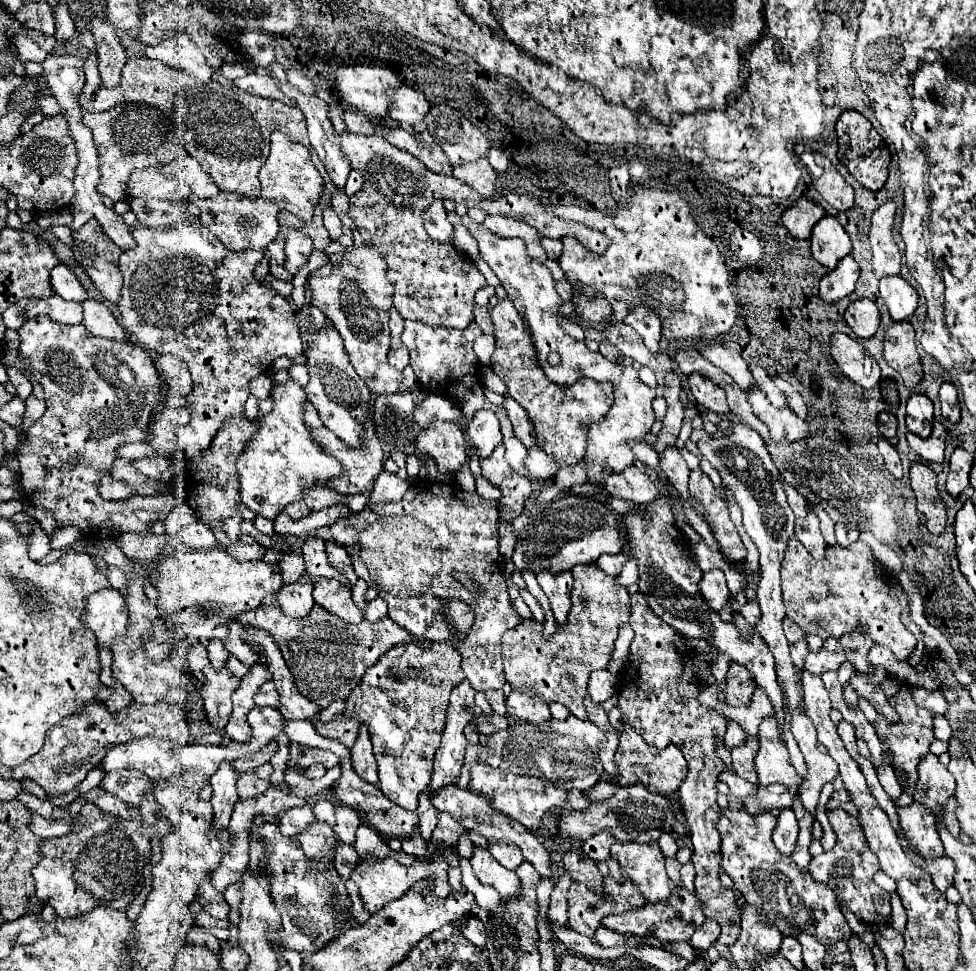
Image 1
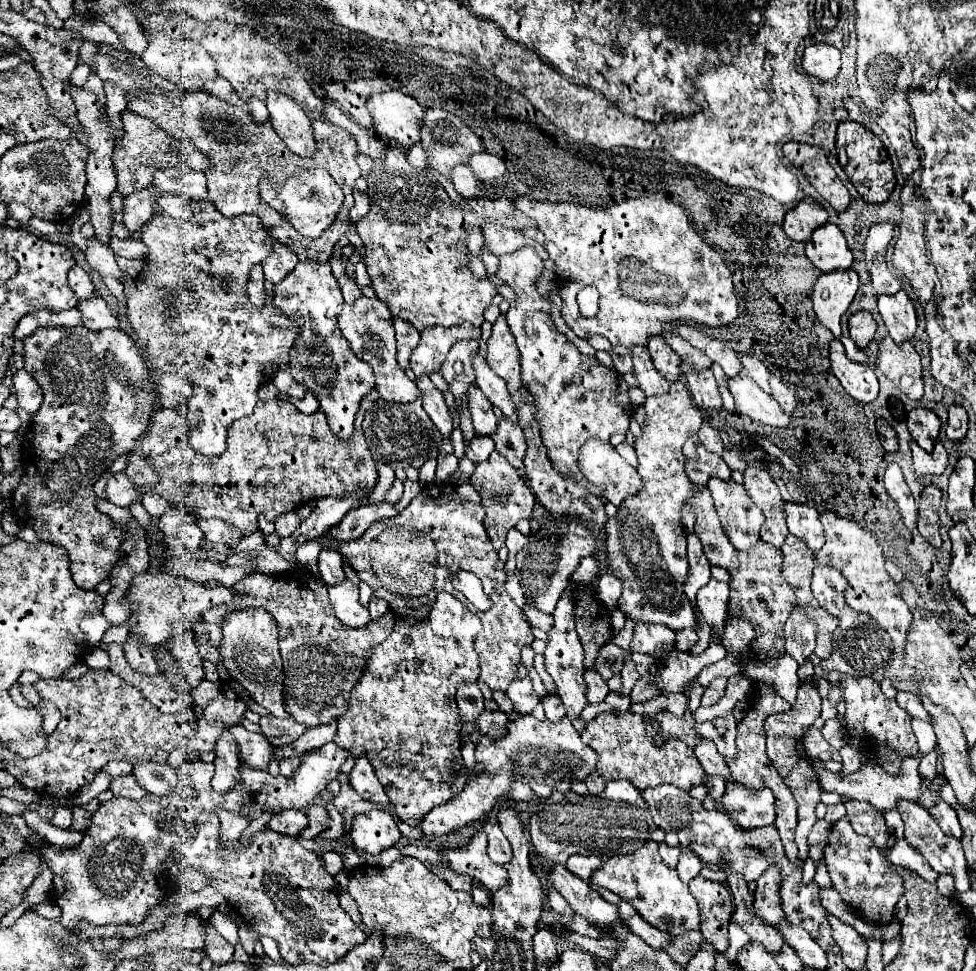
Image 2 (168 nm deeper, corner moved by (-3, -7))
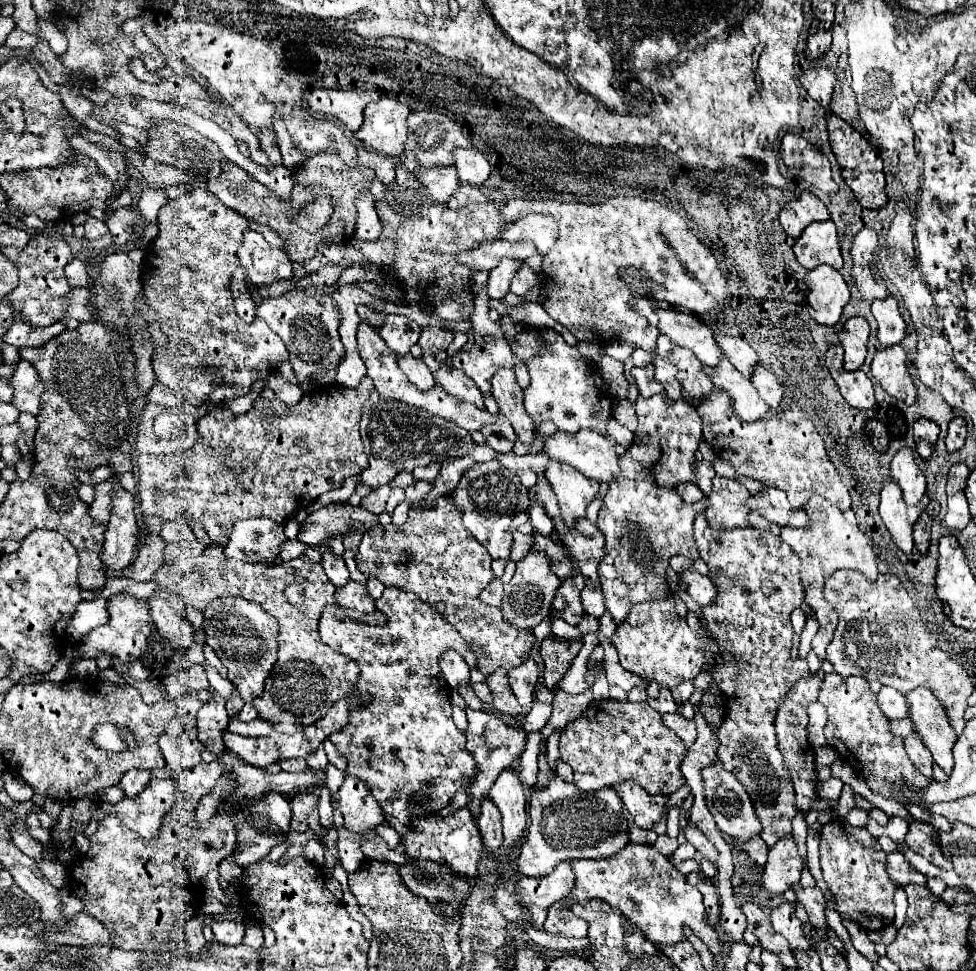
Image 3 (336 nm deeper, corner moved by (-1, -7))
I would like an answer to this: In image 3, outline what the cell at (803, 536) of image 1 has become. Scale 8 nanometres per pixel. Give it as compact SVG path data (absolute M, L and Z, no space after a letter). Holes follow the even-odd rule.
M766 487L752 495L746 505L780 527L806 527L806 513L802 509L794 509L788 503L786 493L776 487Z

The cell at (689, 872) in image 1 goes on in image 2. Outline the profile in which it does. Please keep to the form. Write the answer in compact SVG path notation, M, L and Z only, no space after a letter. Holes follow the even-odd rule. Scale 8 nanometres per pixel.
M688 851L680 853L680 863L676 871L684 883L690 883L700 873L700 869L702 869L702 863L700 859L696 859L696 855L688 855Z

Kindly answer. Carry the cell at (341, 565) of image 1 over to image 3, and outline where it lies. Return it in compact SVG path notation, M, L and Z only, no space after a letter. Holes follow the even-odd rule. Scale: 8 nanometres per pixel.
M326 551L324 557L322 557L322 567L328 575L328 579L336 585L336 587L342 587L350 581L350 573L348 573L348 567L344 563L342 557L334 555L332 551Z

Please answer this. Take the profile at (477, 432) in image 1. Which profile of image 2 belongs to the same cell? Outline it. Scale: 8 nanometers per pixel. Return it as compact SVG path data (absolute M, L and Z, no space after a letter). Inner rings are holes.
M476 385L470 387L468 397L470 397L468 407L472 413L476 435L494 435L498 427L498 417L494 415L490 401L484 397L484 393Z

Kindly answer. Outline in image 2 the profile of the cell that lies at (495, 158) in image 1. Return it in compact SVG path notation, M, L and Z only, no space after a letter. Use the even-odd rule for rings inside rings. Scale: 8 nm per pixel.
M476 153L476 155L472 155L470 167L472 167L472 171L476 171L476 177L480 177L482 181L496 179L496 177L506 173L504 161L498 159L496 155L490 155L490 153Z

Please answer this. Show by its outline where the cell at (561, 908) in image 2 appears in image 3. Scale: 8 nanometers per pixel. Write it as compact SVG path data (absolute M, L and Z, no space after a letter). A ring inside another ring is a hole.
M554 777L546 789L534 791L530 797L530 807L528 807L530 823L526 831L526 841L522 843L520 855L516 859L518 871L526 877L542 877L542 875L548 875L560 861L566 861L566 859L576 859L576 857L602 859L602 857L616 855L616 851L620 851L630 841L628 821L624 819L622 809L624 809L622 799L618 799L618 795L610 791L610 787L604 787L598 793L586 793L586 791L580 791L580 787L574 787L572 781L566 783L560 777Z

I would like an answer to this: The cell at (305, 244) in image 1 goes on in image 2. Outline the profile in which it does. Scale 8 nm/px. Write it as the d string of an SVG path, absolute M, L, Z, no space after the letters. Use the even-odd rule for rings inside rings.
M316 259L300 261L294 271L286 275L274 287L274 305L298 323L298 339L290 351L290 373L292 377L312 395L316 395L320 409L326 415L332 433L340 439L350 439L354 433L354 419L360 401L374 389L374 375L368 363L362 363L352 355L338 329L338 313L344 305L340 285L330 265Z

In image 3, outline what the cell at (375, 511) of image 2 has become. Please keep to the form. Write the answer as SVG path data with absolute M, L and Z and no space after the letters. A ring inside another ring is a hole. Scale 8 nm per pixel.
M332 503L306 517L306 521L300 527L298 541L306 543L310 547L324 545L326 539L330 539L330 537L336 537L336 535L342 537L342 535L350 533L352 521L360 521L366 525L366 529L370 529L376 525L376 515L368 513L362 507Z

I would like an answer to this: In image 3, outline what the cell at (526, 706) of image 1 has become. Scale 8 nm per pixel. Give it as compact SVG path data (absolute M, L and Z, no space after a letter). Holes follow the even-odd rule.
M528 657L520 667L510 669L508 673L510 677L510 687L518 699L520 705L528 707L534 701L534 691L536 691L536 683L538 683L538 665L532 657Z

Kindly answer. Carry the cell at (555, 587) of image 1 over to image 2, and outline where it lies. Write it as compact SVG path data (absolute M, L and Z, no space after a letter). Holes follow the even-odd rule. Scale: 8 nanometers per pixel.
M566 595L560 597L560 601L556 605L556 611L552 613L552 617L554 617L554 625L548 631L548 645L546 645L546 651L544 651L546 671L550 673L550 677L556 683L558 697L562 699L562 703L566 707L566 717L572 721L572 725L576 727L576 731L582 733L586 729L586 721L582 721L580 713L588 705L586 683L584 683L584 665L582 665L584 651L582 651L580 639L578 639L578 635L574 631L574 605L572 605L572 601Z

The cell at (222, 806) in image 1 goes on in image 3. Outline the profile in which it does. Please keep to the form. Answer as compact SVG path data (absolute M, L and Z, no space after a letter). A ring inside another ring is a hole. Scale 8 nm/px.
M208 689L214 693L212 701L206 701L200 711L198 711L198 733L202 743L206 741L208 751L220 755L224 753L224 743L222 743L222 731L228 727L228 713L226 713L226 701L220 697L214 689Z

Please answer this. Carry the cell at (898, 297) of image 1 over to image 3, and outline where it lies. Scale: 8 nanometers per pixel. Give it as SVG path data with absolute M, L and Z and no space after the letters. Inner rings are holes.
M892 295L886 297L884 301L874 301L872 315L878 323L878 341L882 347L892 347L904 339L906 323L902 321L898 303Z

